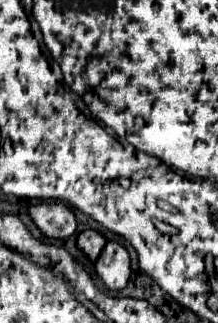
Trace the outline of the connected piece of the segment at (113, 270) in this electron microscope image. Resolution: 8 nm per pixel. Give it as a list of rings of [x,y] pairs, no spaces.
[[[110,241],[96,259],[94,269],[110,291],[122,291],[130,277],[130,255],[120,243]]]

